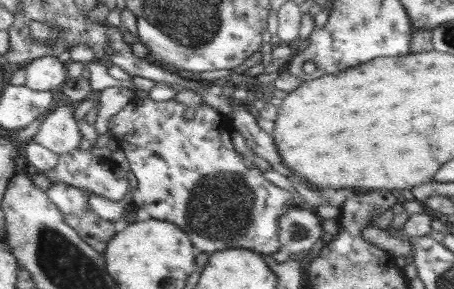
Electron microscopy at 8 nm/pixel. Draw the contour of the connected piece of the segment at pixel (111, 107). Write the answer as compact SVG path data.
M107 87L100 91L100 106L95 128L89 134L93 136L105 135L108 130L109 118L119 112L127 102L135 96L135 92L127 87Z

